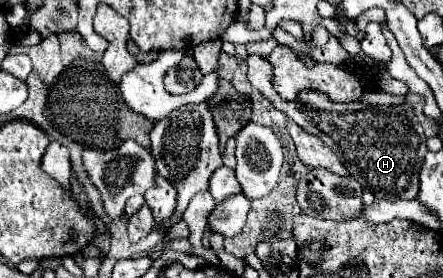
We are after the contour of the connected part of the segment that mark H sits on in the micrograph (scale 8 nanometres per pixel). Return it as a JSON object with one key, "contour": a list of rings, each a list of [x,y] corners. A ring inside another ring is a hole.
{"contour":[[[247,57],[249,83],[265,95],[275,109],[293,119],[307,133],[323,139],[327,147],[339,155],[343,165],[351,171],[353,179],[361,183],[363,189],[373,191],[379,199],[399,201],[417,199],[419,195],[419,167],[423,165],[427,153],[427,137],[415,115],[405,115],[401,109],[393,107],[373,107],[367,103],[331,103],[327,95],[319,91],[303,91],[297,103],[283,101],[271,87],[271,65],[261,57]]]}

